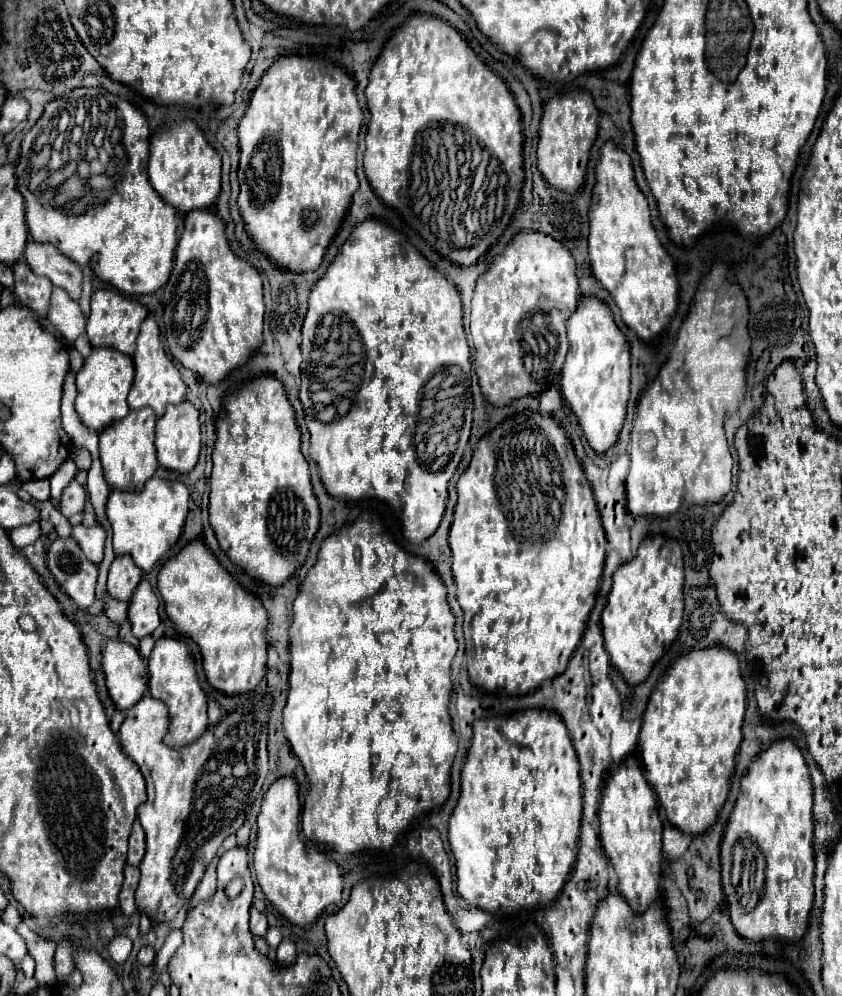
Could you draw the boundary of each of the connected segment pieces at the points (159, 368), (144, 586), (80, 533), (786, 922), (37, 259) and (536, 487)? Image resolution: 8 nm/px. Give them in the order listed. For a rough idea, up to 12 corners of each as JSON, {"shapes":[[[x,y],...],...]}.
{"shapes":[[[155,314],[143,320],[129,394],[133,410],[161,416],[185,400]],[[147,580],[131,596],[127,620],[135,638],[159,626],[159,598]],[[73,526],[69,538],[89,562],[101,564],[107,534],[101,526]],[[793,738],[741,778],[721,884],[747,940],[799,940],[813,784]],[[29,240],[25,260],[35,274],[79,298],[81,268],[53,244]],[[559,420],[485,434],[449,546],[469,678],[581,642],[605,532]]]}

